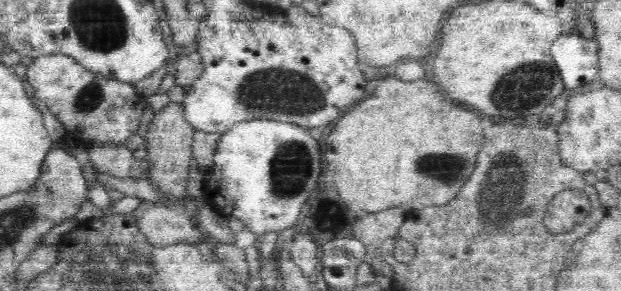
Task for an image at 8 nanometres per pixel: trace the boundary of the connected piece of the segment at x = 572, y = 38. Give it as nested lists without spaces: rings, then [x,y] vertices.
[[[577,31],[562,35],[552,45],[552,57],[564,85],[573,90],[582,85],[591,85],[599,73],[599,45],[596,39],[585,38]]]

